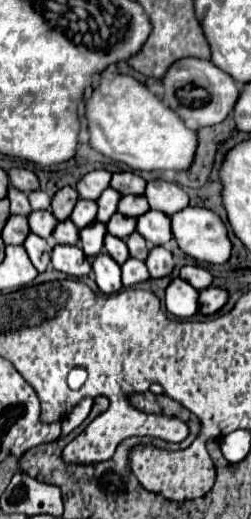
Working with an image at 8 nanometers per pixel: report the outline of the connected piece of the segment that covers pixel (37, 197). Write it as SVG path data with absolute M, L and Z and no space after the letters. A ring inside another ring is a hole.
M31 191L29 193L29 201L31 201L31 207L35 211L39 211L39 209L51 211L51 197L45 191Z

